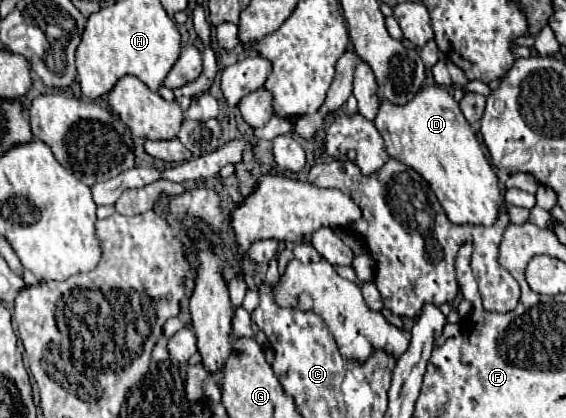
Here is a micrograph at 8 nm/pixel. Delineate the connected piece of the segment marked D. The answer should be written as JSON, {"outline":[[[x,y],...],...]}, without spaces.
{"outline":[[[441,85],[423,87],[409,105],[381,101],[375,127],[385,139],[389,157],[413,167],[435,191],[437,201],[455,225],[493,225],[505,207],[499,179],[487,161],[459,103]]]}

